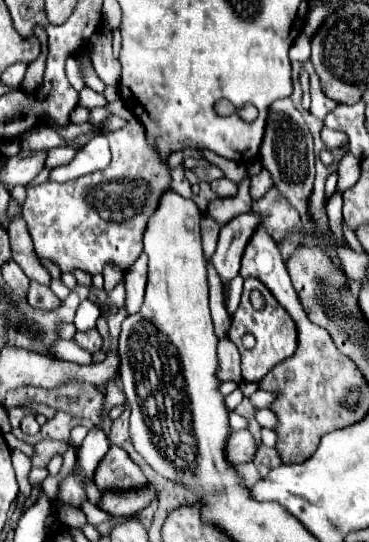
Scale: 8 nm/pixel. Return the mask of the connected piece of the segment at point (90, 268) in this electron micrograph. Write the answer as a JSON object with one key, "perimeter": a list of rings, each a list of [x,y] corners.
{"perimeter":[[[131,120],[123,128],[109,132],[109,144],[113,160],[105,170],[73,178],[65,184],[45,182],[27,188],[27,198],[23,202],[23,218],[27,220],[35,252],[55,262],[61,272],[71,272],[79,268],[89,274],[99,274],[107,264],[113,264],[119,270],[127,270],[143,252],[143,232],[145,224],[149,222],[149,216],[157,210],[161,196],[171,190],[173,178],[169,172],[169,164],[155,148],[149,148],[145,128],[141,128],[139,120]]]}

